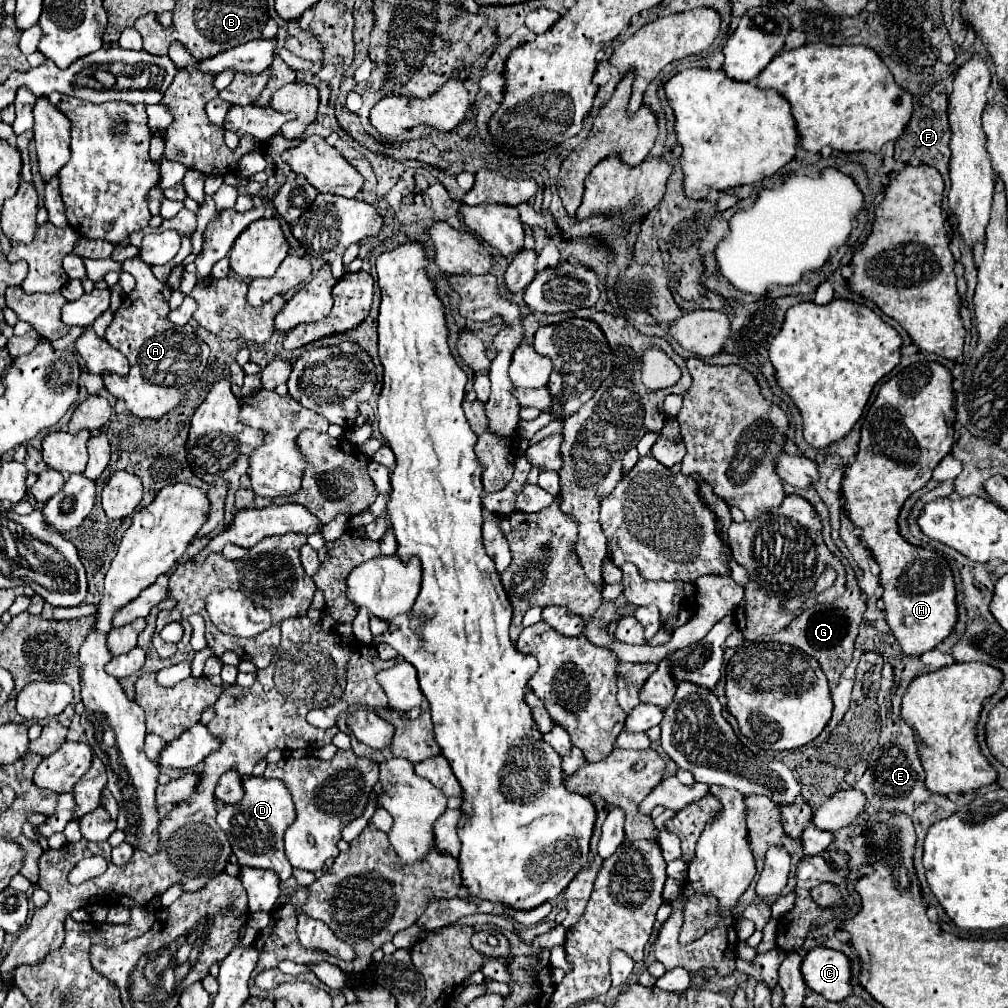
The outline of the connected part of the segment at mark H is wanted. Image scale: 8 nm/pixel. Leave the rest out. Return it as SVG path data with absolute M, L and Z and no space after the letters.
M925 360L897 372L891 380L887 380L881 386L875 402L871 404L861 428L859 452L855 456L855 462L847 466L843 478L843 494L847 498L845 510L851 522L863 530L861 538L865 540L867 548L881 566L881 584L885 586L883 592L885 620L891 628L891 634L899 640L901 652L907 656L925 654L937 648L937 644L941 644L945 638L949 638L955 632L955 624L959 616L955 574L951 570L951 564L935 550L909 544L899 534L899 524L897 524L905 500L931 480L935 466L951 452L955 444L953 424L949 422L949 414L953 414L953 398L955 398L953 374L949 368L945 368L939 362Z

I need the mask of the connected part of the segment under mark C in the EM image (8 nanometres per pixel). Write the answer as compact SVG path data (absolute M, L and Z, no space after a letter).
M813 948L801 962L805 984L831 1002L841 1002L853 994L851 960L831 948Z

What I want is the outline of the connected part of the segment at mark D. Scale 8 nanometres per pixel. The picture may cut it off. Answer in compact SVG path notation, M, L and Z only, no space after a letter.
M243 778L245 786L245 796L239 804L231 806L221 806L217 814L217 824L221 830L229 836L229 844L233 852L239 858L241 866L253 866L253 868L269 868L279 874L281 881L285 882L293 866L289 864L283 848L283 836L285 828L293 824L297 818L293 798L285 786L283 780L267 780L267 778Z

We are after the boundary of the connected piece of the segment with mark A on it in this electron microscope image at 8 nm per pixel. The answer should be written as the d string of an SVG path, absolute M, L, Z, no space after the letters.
M129 258L123 262L123 270L135 276L137 290L123 298L123 306L119 312L115 312L105 338L113 348L125 354L131 370L127 376L105 374L103 380L105 388L115 398L123 400L127 408L135 412L135 416L157 420L169 414L181 402L181 396L185 396L185 392L197 384L201 372L207 366L209 346L197 334L185 332L181 326L175 326L167 320L167 314L171 312L171 290L167 288L165 296L167 284L155 278L149 264L143 264L139 258Z

